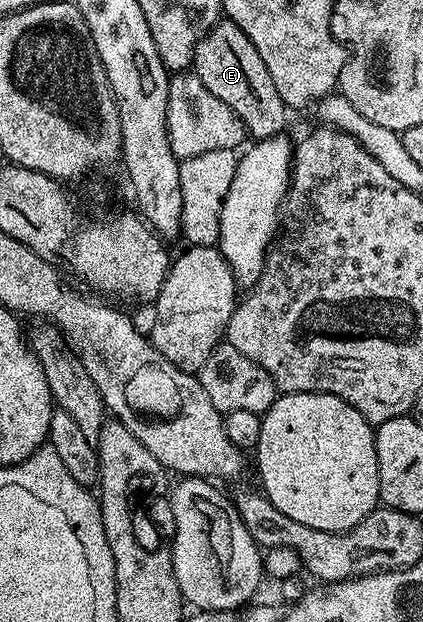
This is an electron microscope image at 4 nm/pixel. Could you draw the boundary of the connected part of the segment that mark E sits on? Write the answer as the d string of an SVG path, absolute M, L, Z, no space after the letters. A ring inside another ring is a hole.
M226 17L209 29L204 38L196 43L196 52L192 54L194 73L225 105L230 105L234 113L244 123L245 132L253 140L269 139L285 130L284 114L286 108L282 97L278 97L278 89L274 89L274 81L270 81L270 73L266 73L266 65L262 65L262 57L258 57L258 49L254 49L254 41L231 23Z

